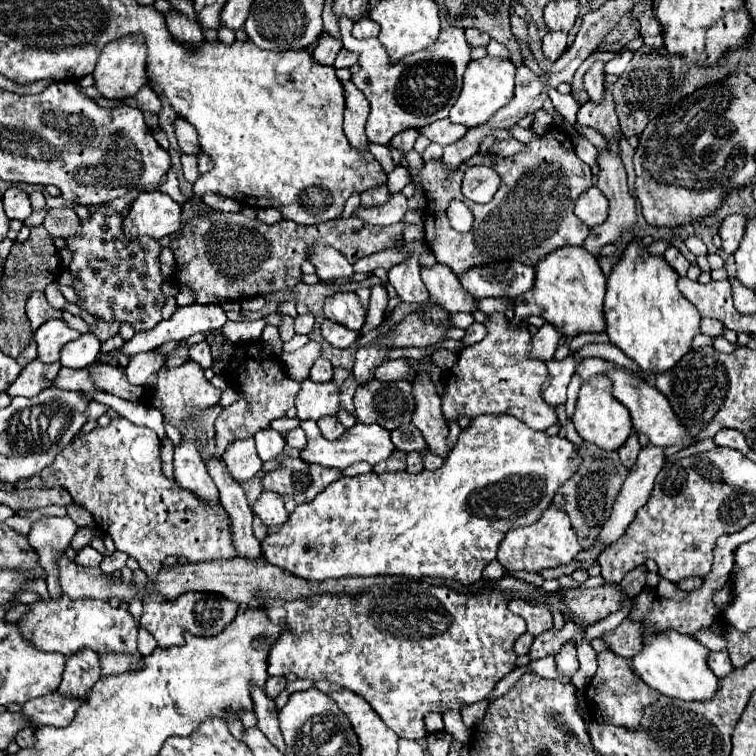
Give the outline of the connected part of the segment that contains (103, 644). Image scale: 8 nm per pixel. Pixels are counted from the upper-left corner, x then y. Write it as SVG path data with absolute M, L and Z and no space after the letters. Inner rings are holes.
M40 598L28 604L28 610L16 622L24 640L34 644L40 650L60 652L66 658L72 656L80 648L92 648L94 652L102 654L106 650L118 652L136 652L136 634L138 626L128 610L112 608L108 602L100 600L80 600L72 602L70 598Z

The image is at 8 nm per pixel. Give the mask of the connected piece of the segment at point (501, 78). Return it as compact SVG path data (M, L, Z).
M494 56L472 60L464 72L462 92L450 110L450 120L468 128L488 122L502 106L506 106L514 98L514 72L516 66L512 64L512 60L502 60Z

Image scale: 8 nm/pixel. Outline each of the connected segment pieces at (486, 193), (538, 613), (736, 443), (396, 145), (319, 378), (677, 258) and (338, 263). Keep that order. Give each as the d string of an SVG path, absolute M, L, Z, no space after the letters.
M474 166L468 168L462 182L462 194L464 198L472 202L490 202L496 194L498 186L502 184L500 174L490 166Z
M518 598L518 600L510 600L510 610L514 610L516 614L520 614L526 620L528 632L532 636L542 634L544 630L552 628L552 614L550 610L528 602L526 598Z
M732 428L720 430L720 432L714 436L714 440L716 440L718 446L728 446L728 448L740 450L742 454L750 455L750 446L746 444L746 436L744 436L740 430L732 430Z
M404 130L404 132L396 134L396 138L392 138L390 148L400 150L400 152L402 152L402 156L406 156L406 154L412 150L412 146L414 146L416 138L418 138L418 132L416 132L416 130Z
M318 358L316 362L314 362L314 366L312 366L312 370L310 370L310 378L314 380L314 382L328 382L328 380L332 380L332 364L330 364L330 360L326 360L326 358Z
M670 246L670 248L664 252L664 260L680 274L680 277L686 276L690 264L688 264L688 260L680 254L678 248L672 248L672 246Z
M320 248L316 254L310 258L312 264L316 264L316 274L322 282L332 282L332 280L354 280L354 270L352 264L346 262L346 258L332 248Z

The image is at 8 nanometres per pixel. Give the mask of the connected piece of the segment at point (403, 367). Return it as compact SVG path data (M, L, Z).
M382 360L374 370L376 380L384 382L396 382L396 380L408 380L408 364L406 360Z

